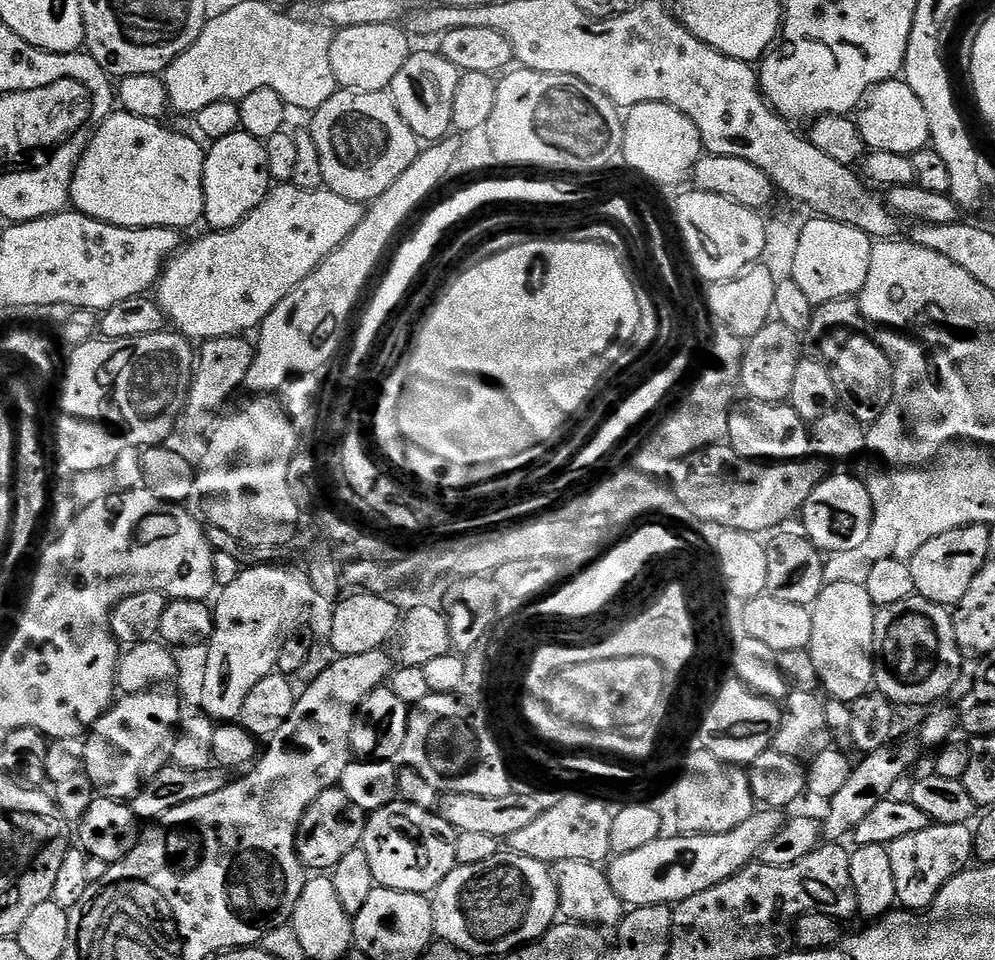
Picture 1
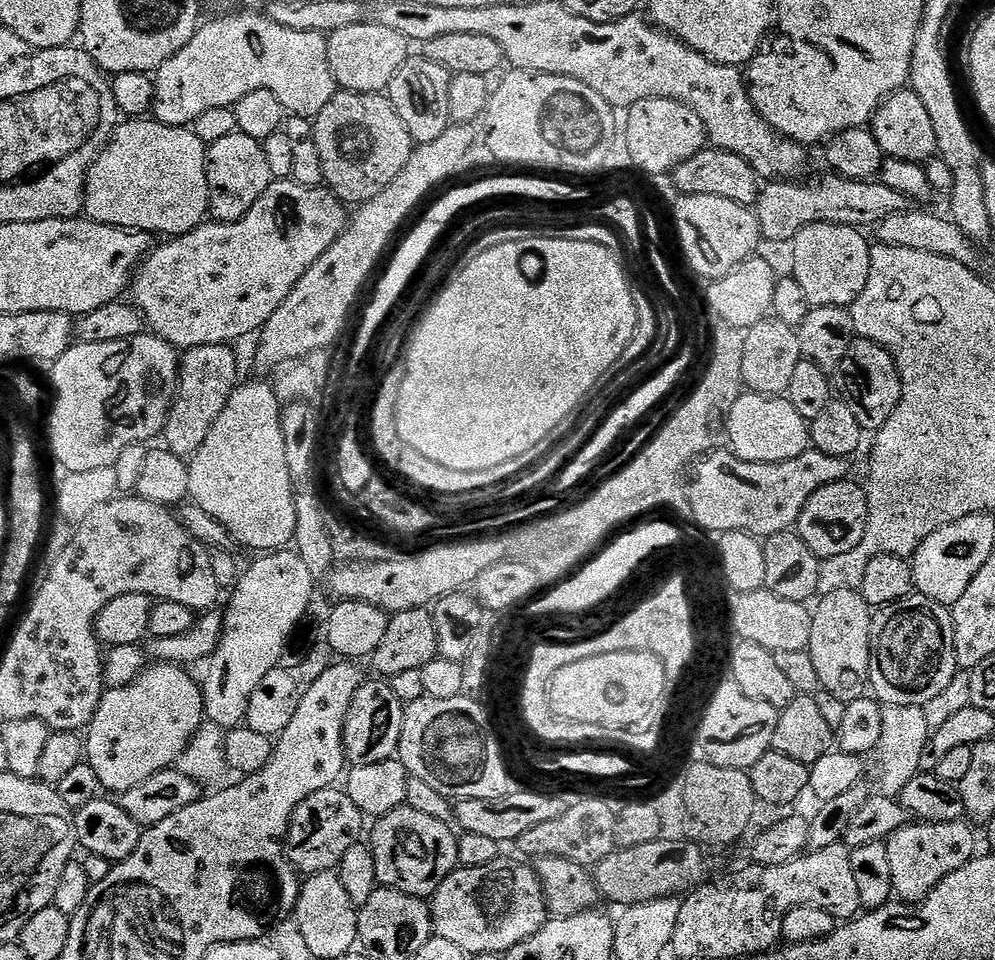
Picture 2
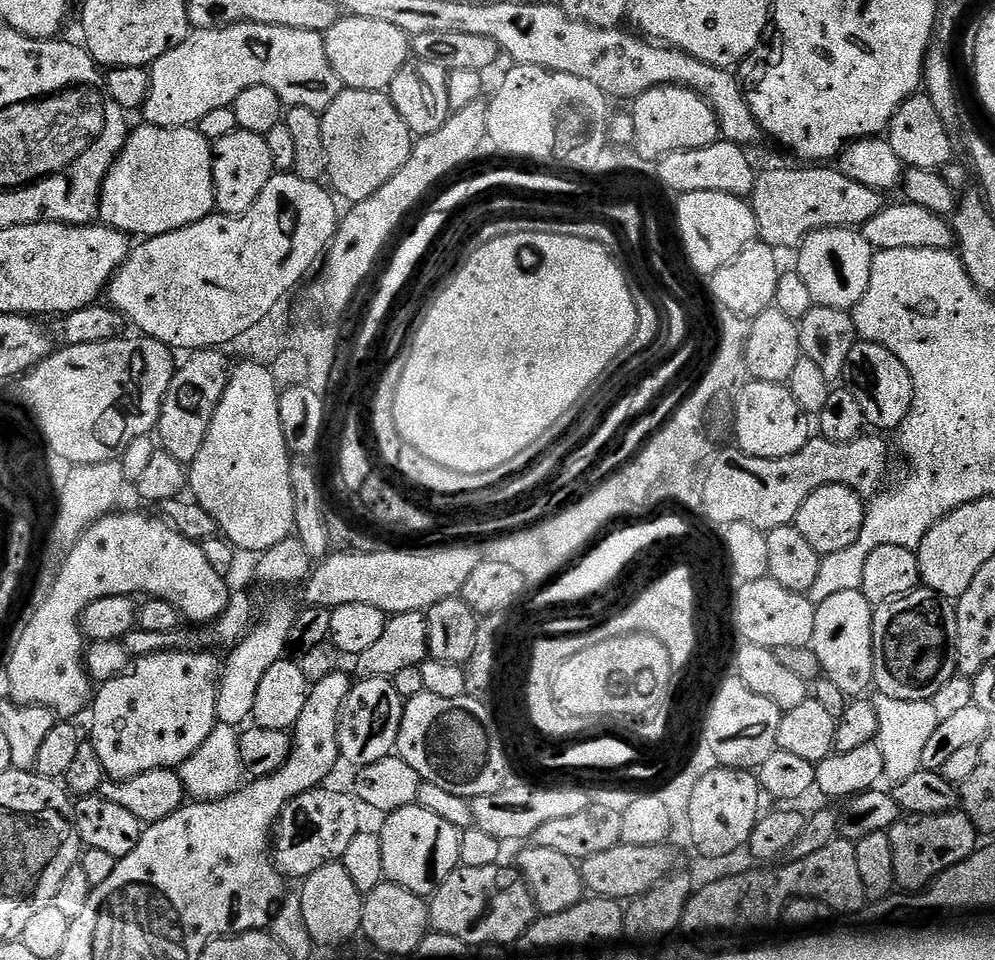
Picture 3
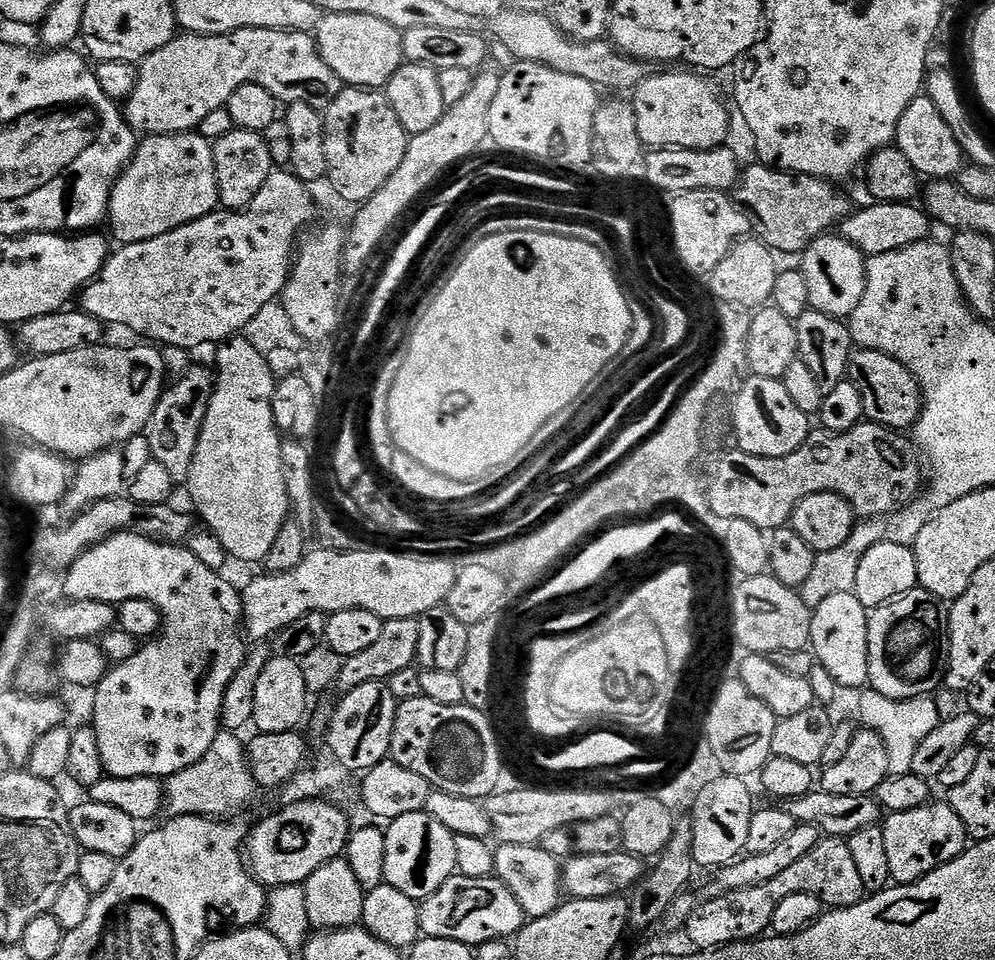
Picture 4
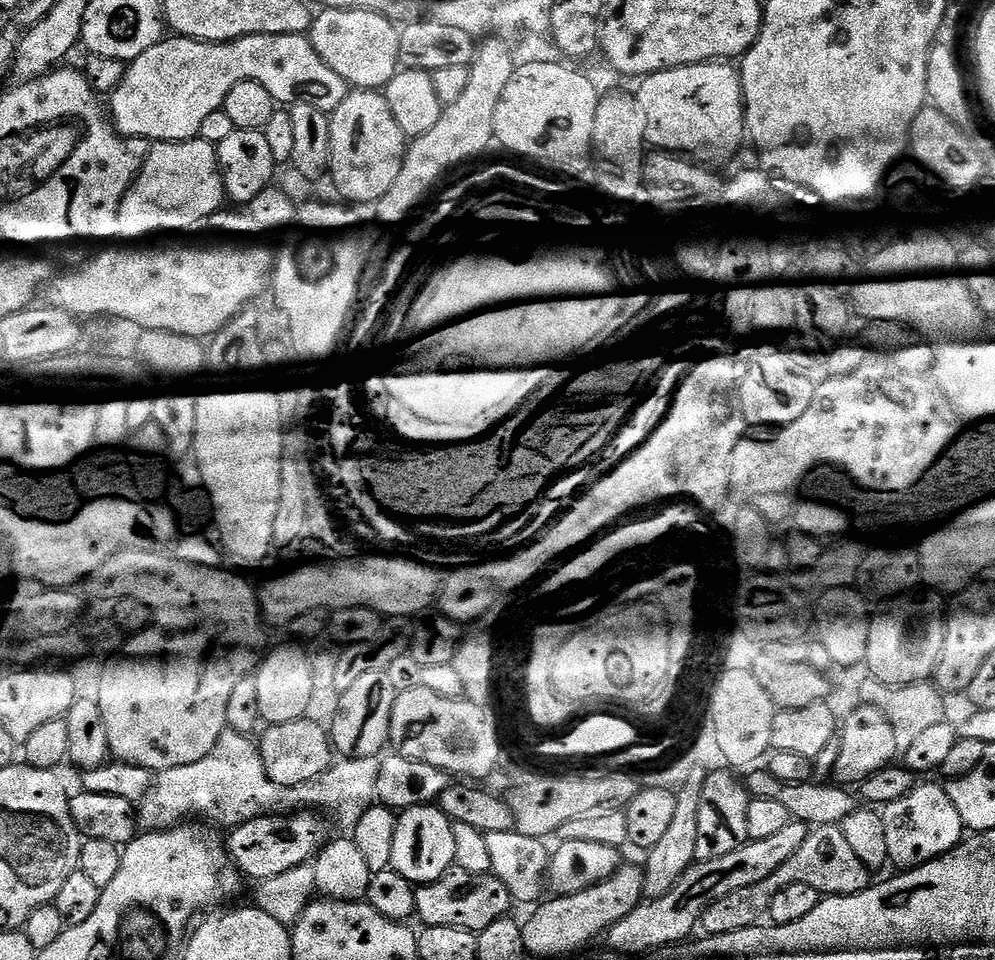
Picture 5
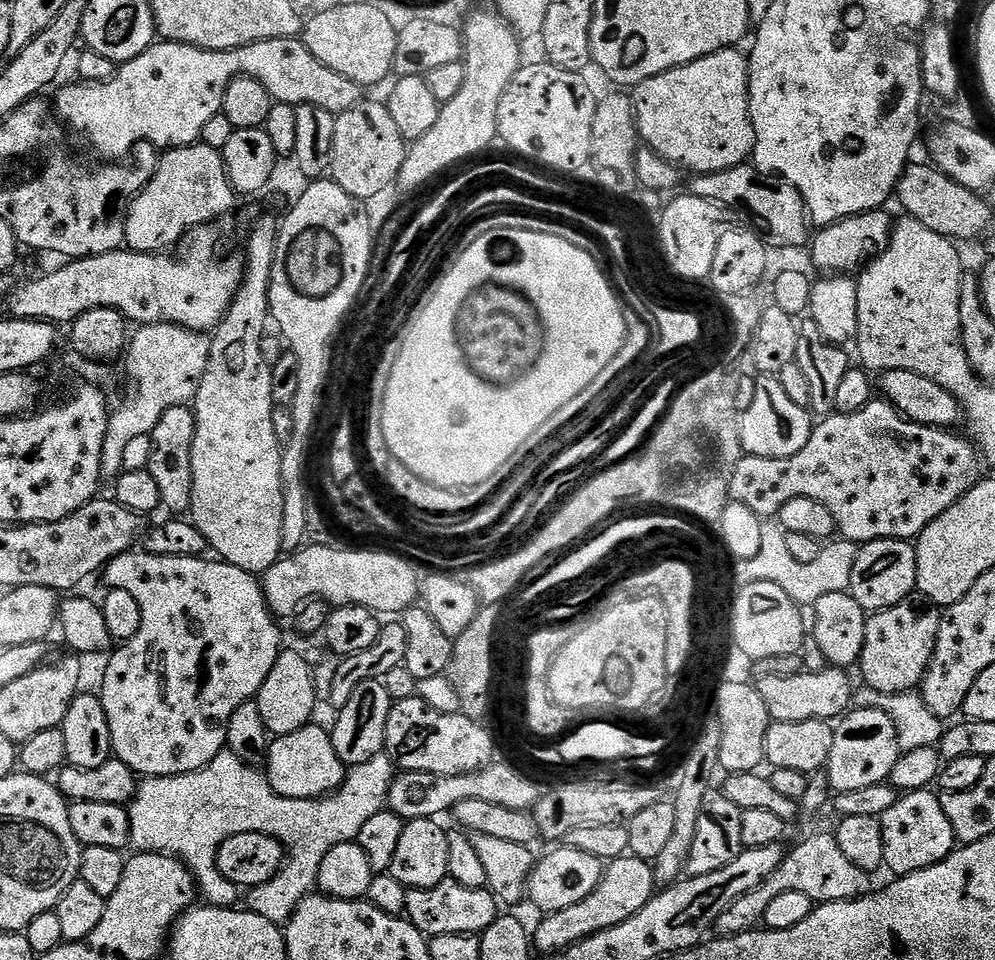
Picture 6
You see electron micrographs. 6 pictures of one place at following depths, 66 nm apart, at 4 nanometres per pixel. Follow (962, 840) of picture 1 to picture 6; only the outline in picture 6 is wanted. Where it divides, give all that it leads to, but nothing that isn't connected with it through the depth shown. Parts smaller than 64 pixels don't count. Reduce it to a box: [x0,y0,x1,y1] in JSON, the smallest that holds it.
[879,791,958,877]

